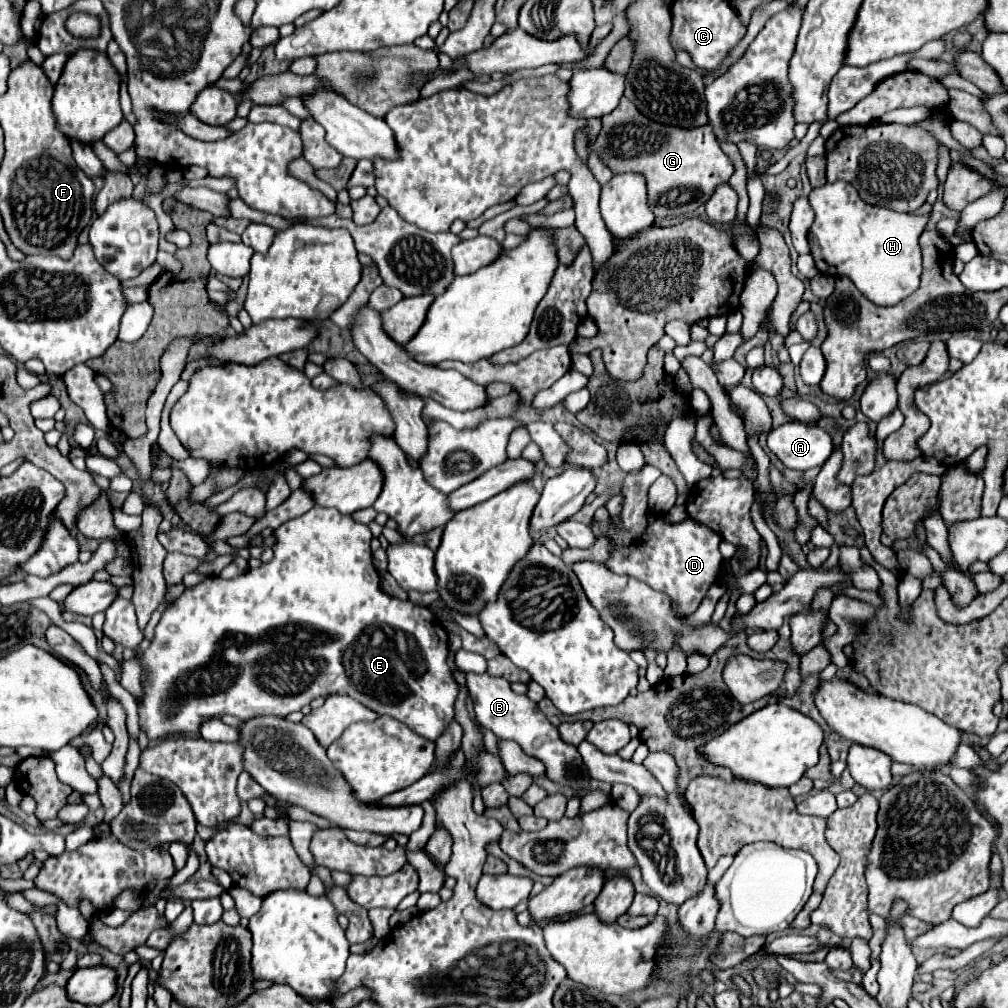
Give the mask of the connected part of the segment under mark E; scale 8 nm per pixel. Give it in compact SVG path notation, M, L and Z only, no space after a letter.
M314 506L306 514L292 518L284 522L280 528L274 530L276 544L272 546L274 558L268 564L262 564L260 568L248 570L240 574L238 578L224 580L220 576L208 576L202 582L190 586L184 590L184 594L170 606L166 608L162 620L156 626L156 636L150 644L150 648L144 650L144 666L152 672L152 686L144 688L144 702L140 706L140 726L146 730L150 740L168 736L168 734L186 734L186 732L198 732L200 724L208 718L220 718L224 714L236 716L240 722L246 722L256 716L278 716L286 718L290 712L300 710L302 706L310 704L314 698L328 698L332 694L346 694L352 696L354 700L362 702L370 710L376 710L380 716L392 716L412 730L416 730L420 736L430 738L436 742L444 730L450 726L454 720L454 702L460 694L458 684L452 678L450 666L446 664L448 658L448 636L446 630L440 626L436 616L430 612L426 606L416 606L410 600L400 600L394 596L388 596L380 588L380 576L372 564L372 550L370 550L370 540L372 532L368 526L358 524L352 520L348 514L340 514L334 508L324 508L324 506Z

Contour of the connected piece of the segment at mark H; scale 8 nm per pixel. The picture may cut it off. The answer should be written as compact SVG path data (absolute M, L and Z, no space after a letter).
M848 182L814 188L810 192L810 204L816 212L816 220L808 242L816 268L822 274L836 268L836 276L848 276L868 300L880 306L894 306L918 288L922 272L918 236L930 220L928 214L900 214L882 206L870 206Z

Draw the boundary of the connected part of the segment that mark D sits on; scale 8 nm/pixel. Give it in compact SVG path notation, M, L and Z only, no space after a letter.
M644 466L640 472L626 474L622 484L624 504L618 514L618 522L610 516L608 530L602 530L596 518L592 520L592 532L596 538L606 538L612 546L610 558L604 562L608 570L620 576L634 576L646 582L650 588L664 592L678 616L686 618L700 606L708 588L718 582L722 568L722 554L718 550L720 536L692 518L684 518L678 524L670 524L664 514L656 514L648 508L648 488L662 472L654 466Z

